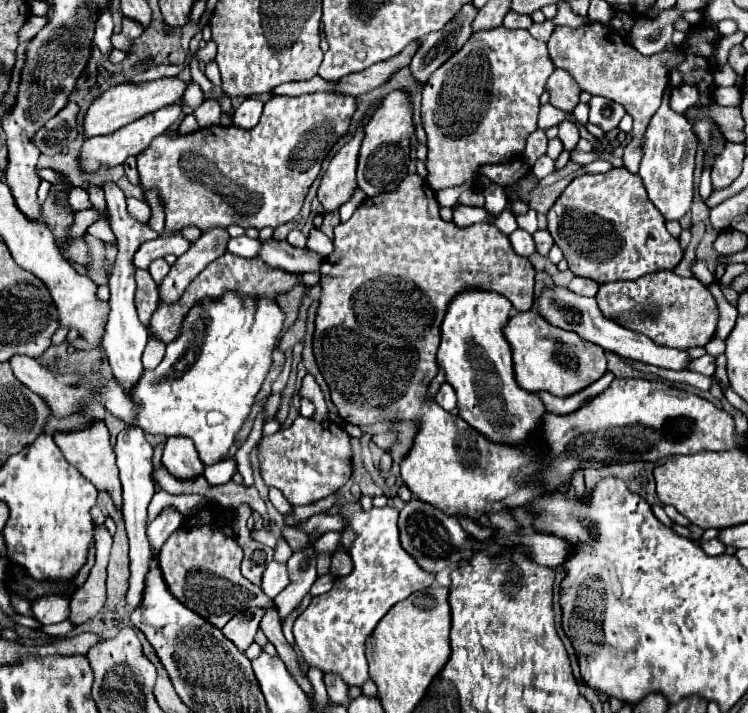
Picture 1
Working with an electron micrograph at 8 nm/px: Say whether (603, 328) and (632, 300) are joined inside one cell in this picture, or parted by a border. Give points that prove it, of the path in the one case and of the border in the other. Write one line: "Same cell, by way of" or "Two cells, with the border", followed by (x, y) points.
Two cells, with the border (595, 297), (605, 318), (609, 318), (611, 321), (619, 324), (619, 326), (624, 326), (634, 332), (649, 336), (660, 346), (687, 351)

